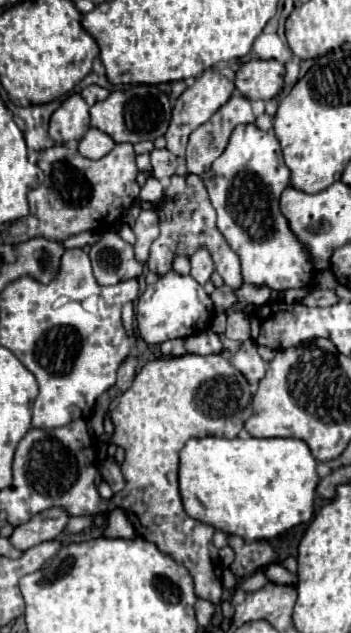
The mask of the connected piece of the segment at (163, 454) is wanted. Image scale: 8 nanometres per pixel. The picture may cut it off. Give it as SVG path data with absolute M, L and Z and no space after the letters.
M186 353L182 357L166 357L150 361L142 367L142 371L136 375L132 387L110 405L110 417L114 421L114 435L104 437L110 443L116 443L126 451L126 459L122 463L122 473L126 479L126 487L114 495L108 509L104 509L100 515L110 515L116 507L124 509L130 517L128 521L136 529L136 533L146 539L154 541L162 553L168 557L174 557L178 565L186 565L190 569L190 575L194 577L196 595L200 599L208 599L214 605L222 601L222 569L220 569L220 557L218 549L212 543L214 527L206 525L198 519L192 519L182 505L180 489L178 489L178 459L180 449L184 443L192 437L238 437L240 429L244 427L244 409L250 405L250 385L246 377L234 369L222 355L192 355Z

